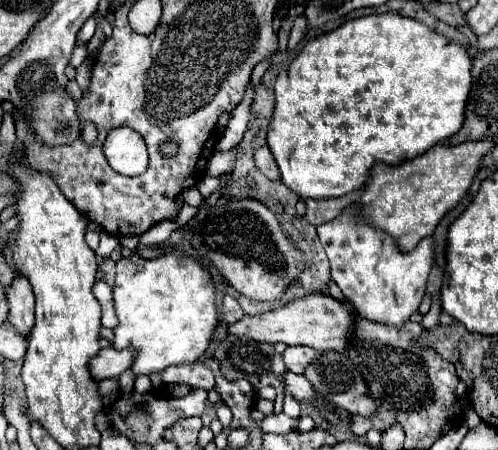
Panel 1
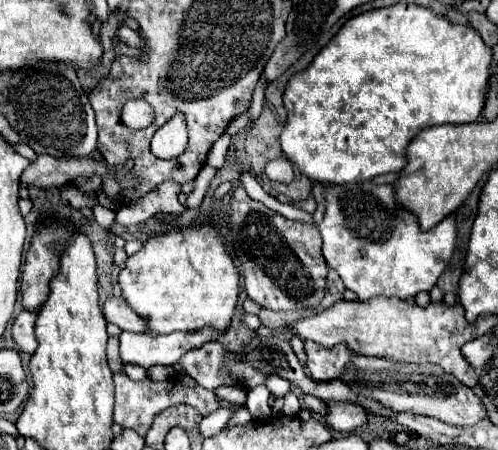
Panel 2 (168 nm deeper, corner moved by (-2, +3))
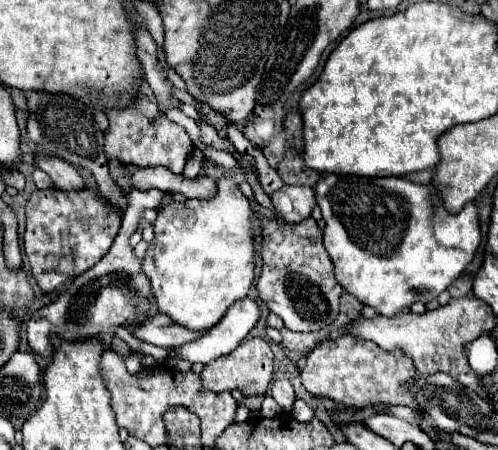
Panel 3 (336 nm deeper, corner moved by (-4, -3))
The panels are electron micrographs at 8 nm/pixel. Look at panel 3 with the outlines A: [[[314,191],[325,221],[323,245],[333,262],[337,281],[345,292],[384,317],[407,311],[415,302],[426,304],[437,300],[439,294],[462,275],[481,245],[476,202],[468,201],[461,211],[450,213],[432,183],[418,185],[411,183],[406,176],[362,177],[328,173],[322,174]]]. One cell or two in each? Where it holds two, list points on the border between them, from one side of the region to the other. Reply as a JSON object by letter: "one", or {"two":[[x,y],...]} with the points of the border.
{"A":"one"}

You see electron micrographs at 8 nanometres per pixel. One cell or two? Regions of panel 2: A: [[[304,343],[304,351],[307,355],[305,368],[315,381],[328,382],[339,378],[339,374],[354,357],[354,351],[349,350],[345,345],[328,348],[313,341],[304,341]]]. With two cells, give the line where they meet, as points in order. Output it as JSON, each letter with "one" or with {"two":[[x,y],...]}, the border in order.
{"A":"one"}

